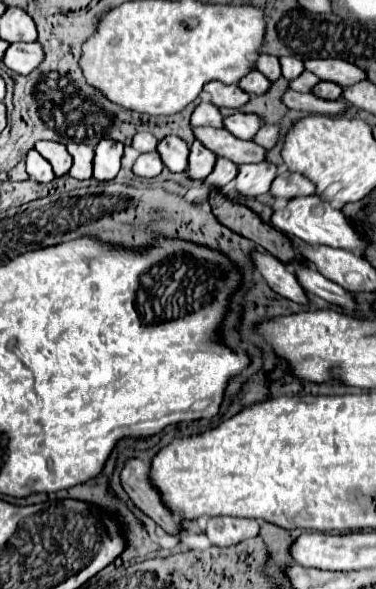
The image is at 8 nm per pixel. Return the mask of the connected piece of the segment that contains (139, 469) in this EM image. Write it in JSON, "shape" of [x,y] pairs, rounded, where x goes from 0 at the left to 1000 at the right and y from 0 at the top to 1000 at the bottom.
{"shape":[[[338,779],[322,800],[322,823],[364,864],[396,874],[444,905],[465,908],[481,902],[481,891],[460,881],[460,871],[428,854],[428,844],[402,823],[391,800],[396,793],[375,779]]]}

